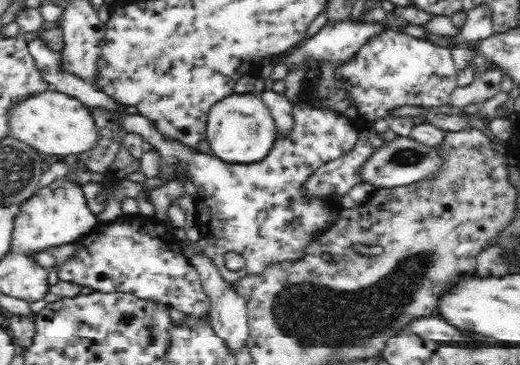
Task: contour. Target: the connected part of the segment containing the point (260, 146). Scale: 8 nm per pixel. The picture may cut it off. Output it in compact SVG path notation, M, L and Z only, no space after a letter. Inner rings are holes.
M253 93L229 94L221 98L220 101L213 102L206 117L204 125L205 139L210 144L210 153L221 160L246 164L260 161L268 153L268 149L272 147L272 141L274 135L276 135L275 119L272 117L271 110L262 101L260 95L254 95Z

